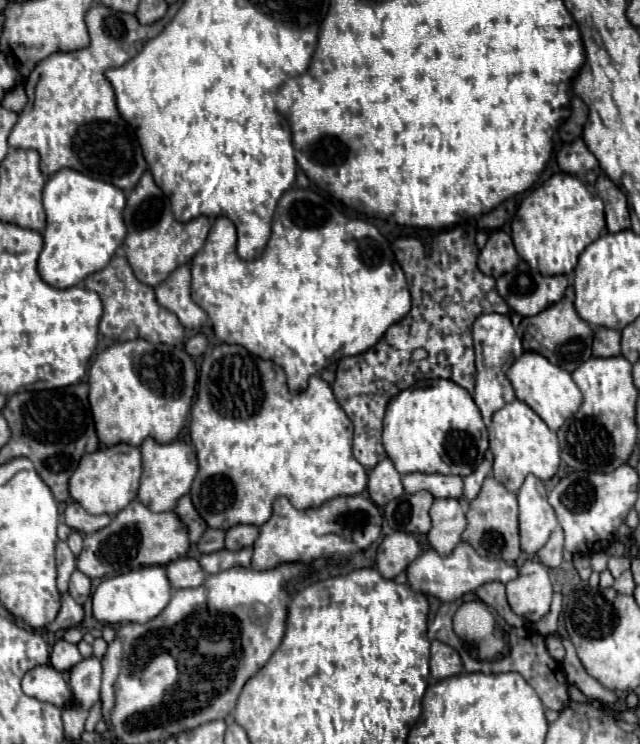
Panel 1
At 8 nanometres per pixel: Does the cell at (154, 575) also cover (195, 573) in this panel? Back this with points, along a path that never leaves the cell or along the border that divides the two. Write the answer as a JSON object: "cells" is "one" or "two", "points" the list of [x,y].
{"cells":"two","points":[[165,566],[168,572],[169,580],[172,581],[173,590]]}

